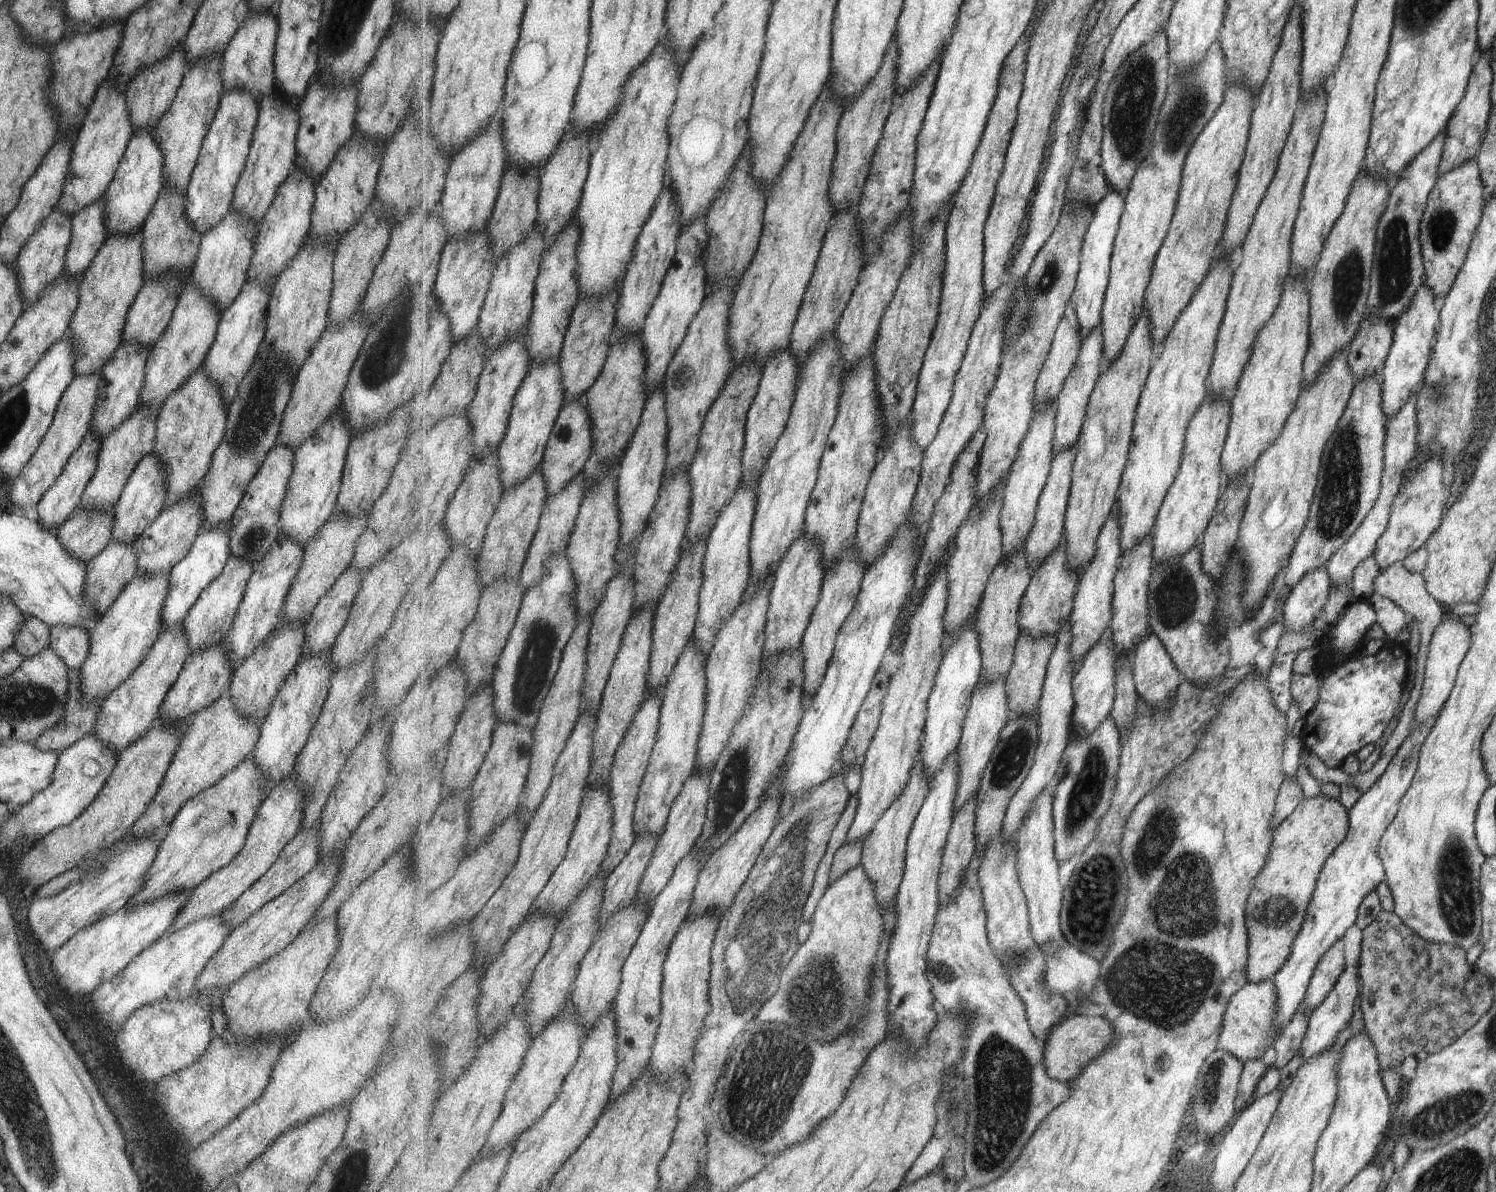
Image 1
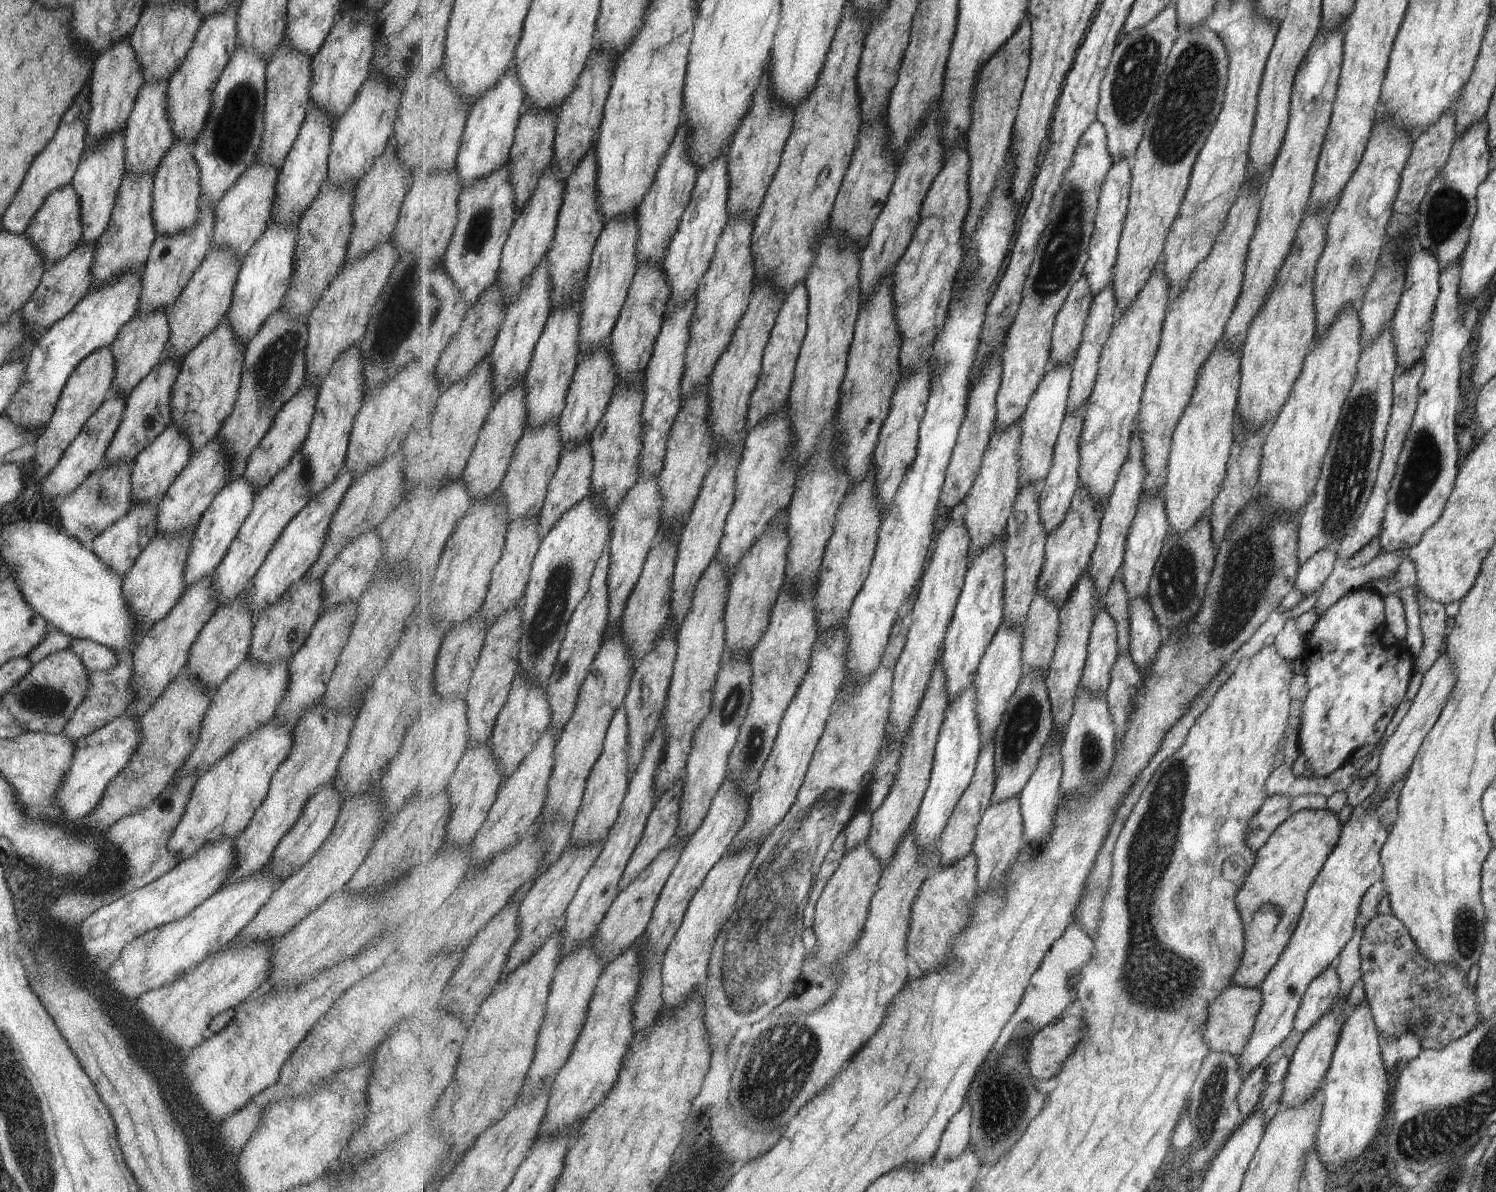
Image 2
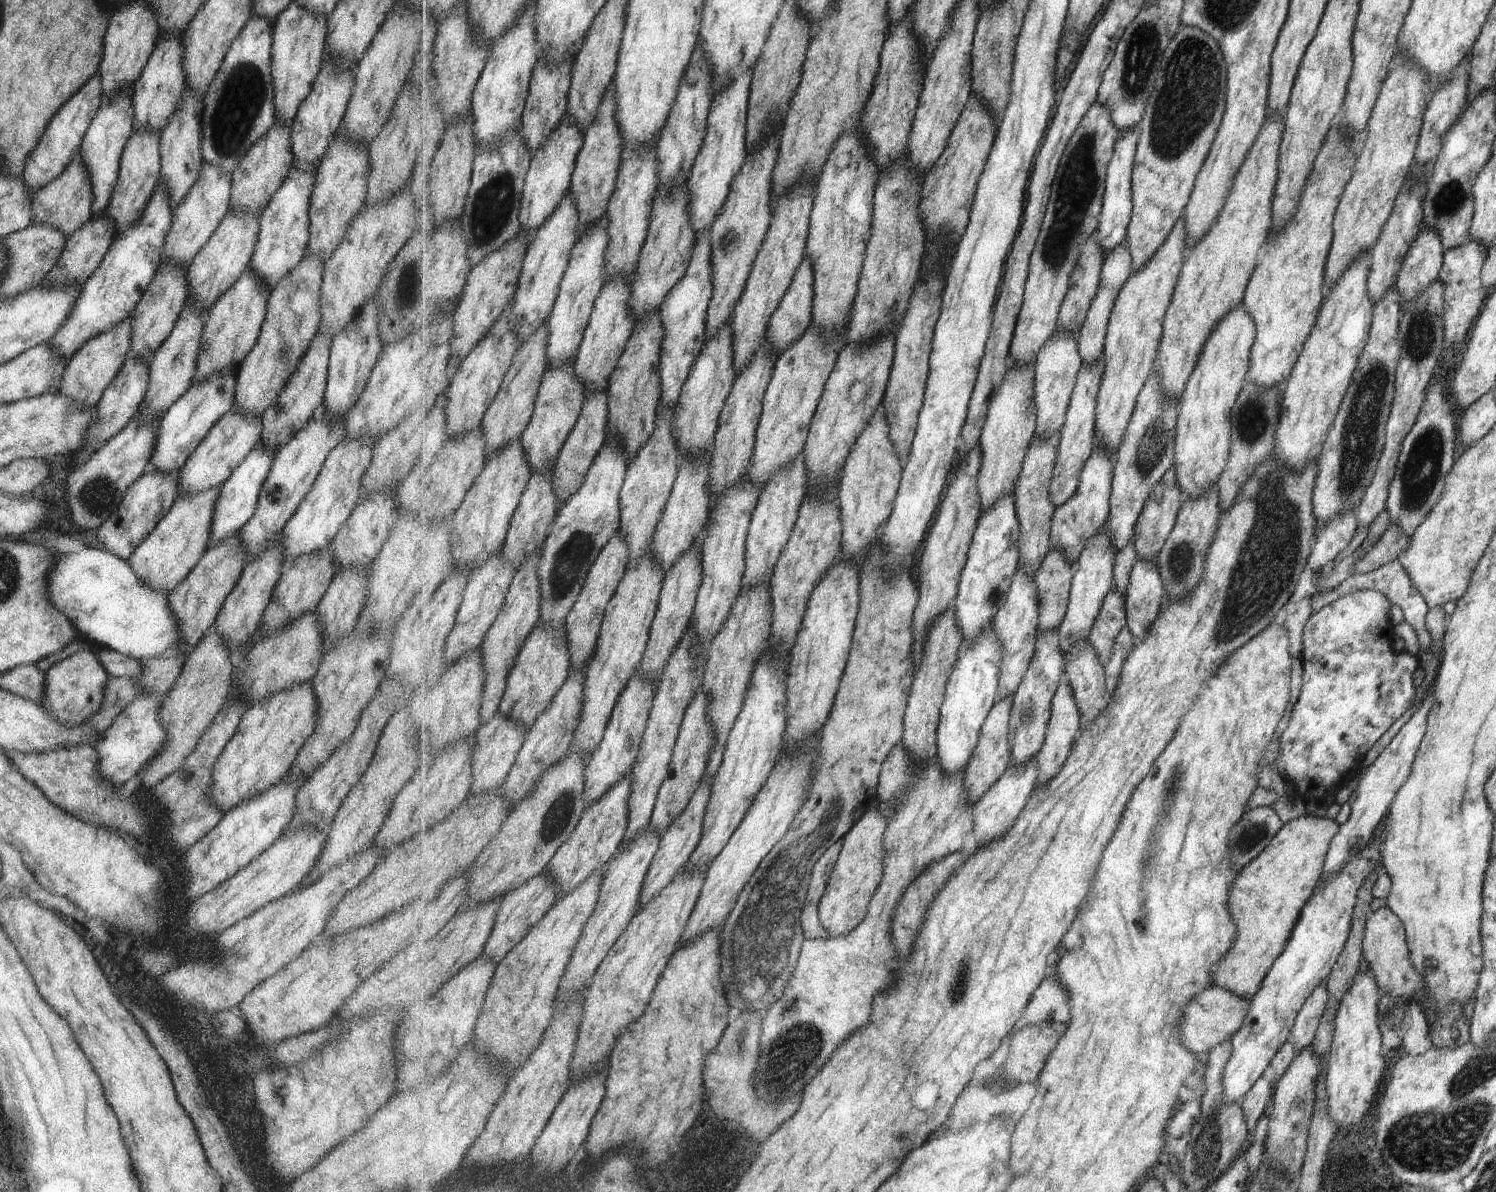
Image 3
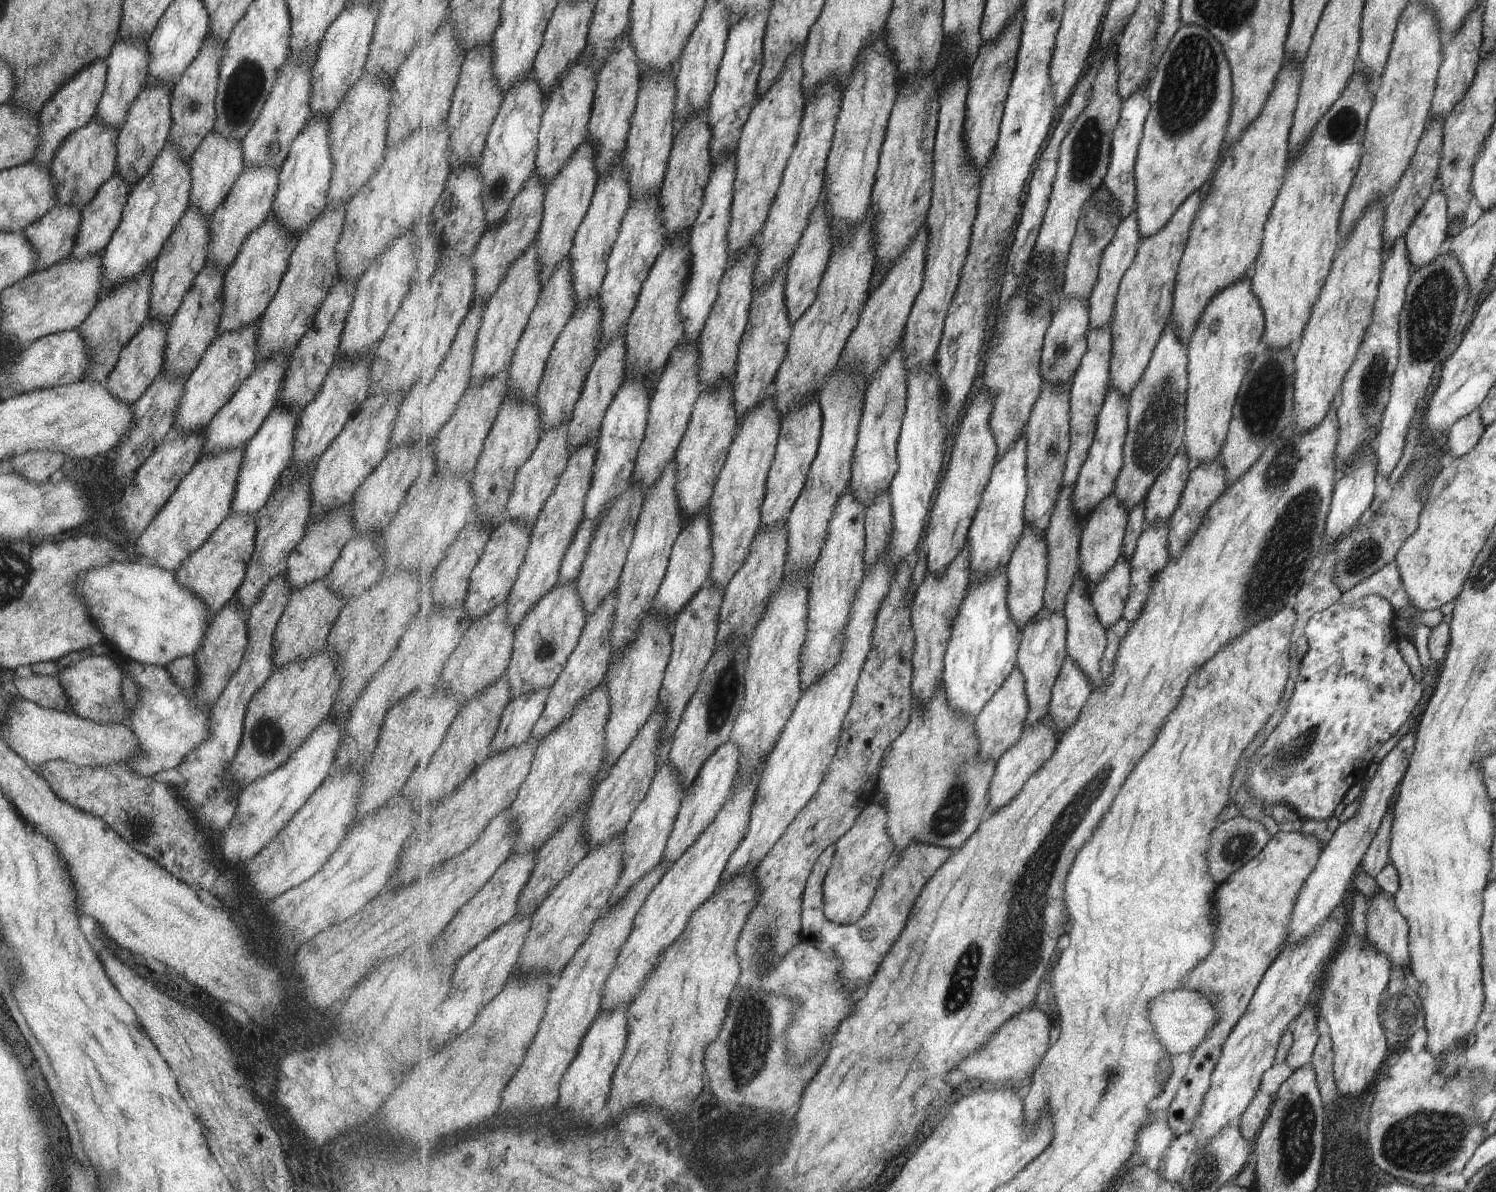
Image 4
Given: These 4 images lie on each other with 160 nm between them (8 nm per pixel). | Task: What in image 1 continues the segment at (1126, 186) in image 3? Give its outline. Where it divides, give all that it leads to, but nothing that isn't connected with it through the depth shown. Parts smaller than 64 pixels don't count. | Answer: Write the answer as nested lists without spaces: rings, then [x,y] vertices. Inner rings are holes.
[[[1110,190],[1108,195],[1097,205],[1094,219],[1091,221],[1086,237],[1084,238],[1076,291],[1070,300],[1080,324],[1080,339],[1082,340],[1082,344],[1102,324],[1102,311],[1111,278],[1110,272],[1114,242],[1120,229],[1121,215],[1125,210],[1125,205],[1125,195]]]

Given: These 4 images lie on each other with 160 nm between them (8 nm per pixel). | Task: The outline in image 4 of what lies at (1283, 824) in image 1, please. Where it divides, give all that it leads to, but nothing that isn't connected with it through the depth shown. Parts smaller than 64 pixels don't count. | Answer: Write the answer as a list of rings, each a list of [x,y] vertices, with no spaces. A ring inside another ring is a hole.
[[[1291,828],[1278,830],[1271,836],[1268,844],[1259,855],[1254,856],[1235,874],[1217,886],[1217,892],[1215,892],[1217,900],[1213,900],[1213,902],[1217,902],[1215,904],[1215,908],[1217,908],[1215,948],[1213,948],[1213,954],[1210,953],[1209,958],[1205,960],[1205,964],[1200,966],[1199,970],[1192,970],[1186,977],[1186,988],[1205,993],[1205,996],[1209,997],[1210,1003],[1217,1008],[1218,1022],[1209,1031],[1208,1038],[1193,1052],[1189,1070],[1183,1077],[1177,1096],[1169,1107],[1169,1126],[1177,1138],[1181,1139],[1183,1135],[1191,1134],[1196,1120],[1201,1116],[1201,1109],[1204,1107],[1204,1100],[1211,1086],[1211,1074],[1220,1058],[1223,1044],[1227,1042],[1228,1035],[1239,1022],[1240,1016],[1247,1010],[1264,972],[1268,970],[1275,957],[1281,952],[1285,944],[1286,930],[1296,896],[1305,878],[1313,870],[1321,848],[1323,846],[1320,847],[1319,841],[1312,835],[1306,835],[1300,830],[1293,831]]]

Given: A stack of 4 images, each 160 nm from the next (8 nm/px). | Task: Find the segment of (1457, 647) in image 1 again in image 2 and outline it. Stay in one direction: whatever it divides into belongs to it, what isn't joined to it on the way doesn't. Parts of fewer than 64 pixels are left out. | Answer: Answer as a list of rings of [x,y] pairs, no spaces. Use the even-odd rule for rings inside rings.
[[[1441,650],[1437,658],[1432,662],[1432,665],[1422,673],[1420,687],[1413,697],[1410,707],[1399,722],[1396,730],[1380,749],[1378,765],[1373,773],[1376,776],[1376,788],[1373,792],[1376,797],[1382,797],[1382,794],[1397,779],[1406,774],[1410,764],[1413,762],[1417,749],[1421,746],[1421,741],[1437,720],[1444,701],[1447,700],[1449,693],[1452,691],[1455,681],[1456,668],[1450,656],[1445,653],[1445,650]]]

